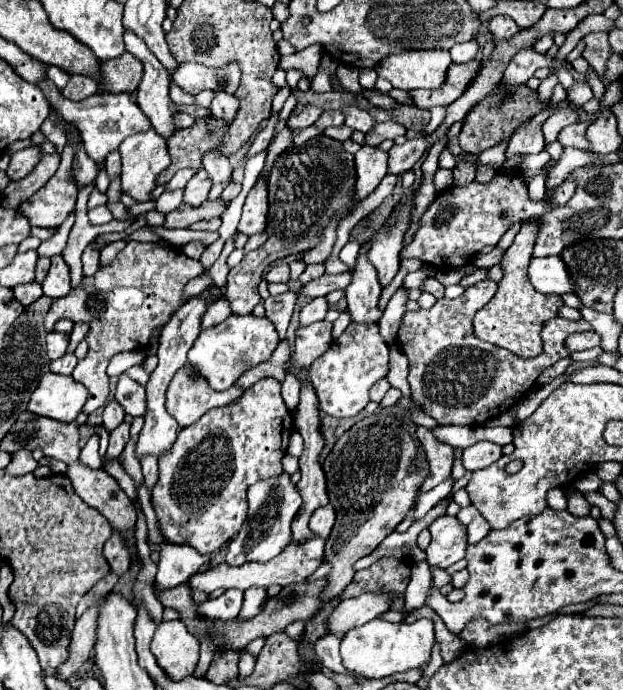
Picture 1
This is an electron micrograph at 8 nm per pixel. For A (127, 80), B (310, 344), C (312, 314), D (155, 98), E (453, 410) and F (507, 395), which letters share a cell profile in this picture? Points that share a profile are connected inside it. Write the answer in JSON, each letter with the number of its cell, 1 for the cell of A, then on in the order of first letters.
{"A":1,"B":2,"C":3,"D":4,"E":5,"F":5}

